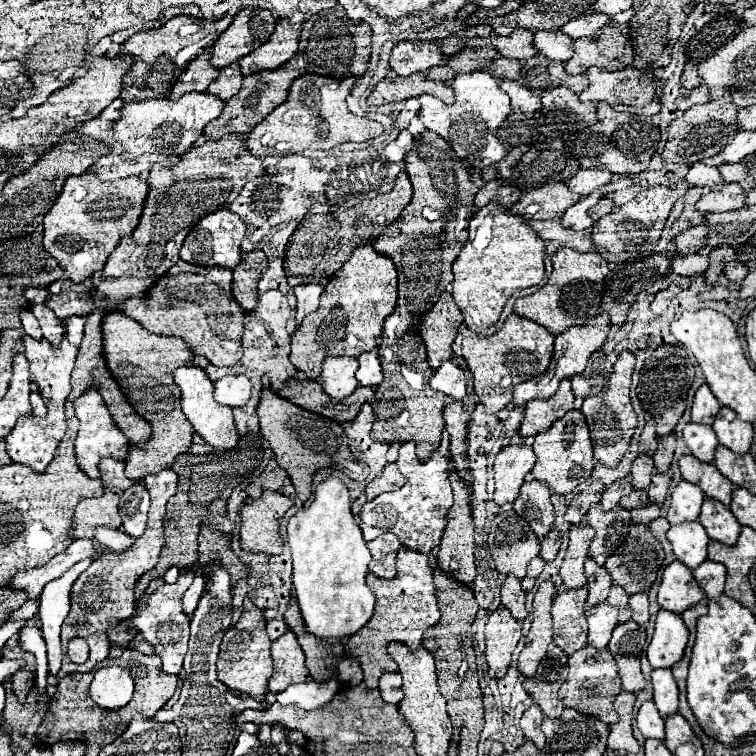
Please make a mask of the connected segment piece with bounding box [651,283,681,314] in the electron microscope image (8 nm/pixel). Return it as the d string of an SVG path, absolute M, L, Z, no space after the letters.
M672 283L669 285L669 287L667 287L667 289L657 293L651 303L651 310L655 314L661 314L662 312L666 311L672 299L680 290L680 287Z

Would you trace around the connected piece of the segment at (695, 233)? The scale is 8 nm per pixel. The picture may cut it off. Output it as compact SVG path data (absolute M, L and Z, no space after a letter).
M697 225L697 227L691 227L691 229L683 231L681 235L677 235L677 237L675 237L677 255L691 255L691 253L699 253L701 249L705 249L705 247L707 247L705 239L707 239L707 225Z

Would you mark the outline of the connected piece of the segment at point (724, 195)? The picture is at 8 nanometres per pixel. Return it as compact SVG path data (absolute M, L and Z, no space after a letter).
M725 185L721 191L707 193L699 199L697 209L701 213L723 213L723 211L733 211L733 209L743 209L745 207L745 191L737 185Z

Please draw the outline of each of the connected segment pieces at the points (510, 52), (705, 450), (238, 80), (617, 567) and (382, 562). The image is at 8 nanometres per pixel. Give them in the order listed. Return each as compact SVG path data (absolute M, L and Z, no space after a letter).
M517 29L513 31L513 35L507 37L473 37L467 39L467 47L495 47L499 51L501 57L509 57L509 59L529 59L533 55L537 55L537 49L533 47L533 31L525 31L525 29Z
M687 423L683 429L683 439L691 455L695 455L703 463L713 463L713 455L719 441L711 427L705 427L701 423Z
M233 63L233 65L221 69L217 81L213 81L207 89L225 89L227 93L219 93L219 95L217 95L217 97L225 99L223 95L229 95L231 89L237 89L237 91L239 91L241 85L243 85L243 75L241 75L241 71L239 71L239 63Z
M633 525L625 543L613 555L609 555L605 567L609 569L615 585L623 587L629 595L635 595L639 591L649 591L649 587L657 579L657 571L661 569L663 559L665 559L663 547L657 541L657 537L651 533L651 529L647 525Z
M383 533L377 539L367 543L369 551L371 551L371 563L369 563L369 571L385 577L385 579L393 579L397 575L397 567L395 567L395 557L397 551L401 549L399 539L393 533Z

